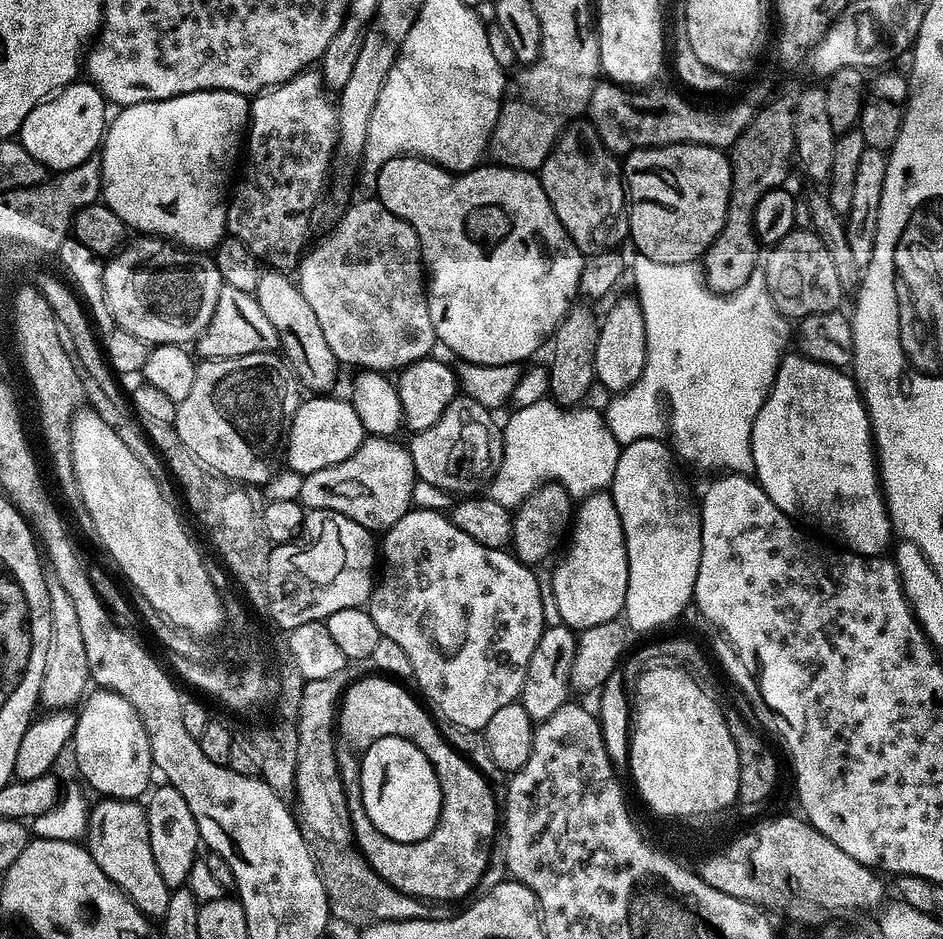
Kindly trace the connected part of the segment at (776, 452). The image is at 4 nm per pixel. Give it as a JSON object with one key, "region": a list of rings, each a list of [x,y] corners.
{"region":[[[785,355],[778,366],[766,402],[762,402],[762,410],[758,410],[758,418],[754,418],[752,457],[754,458],[754,479],[756,483],[768,495],[770,502],[774,502],[774,506],[778,506],[778,510],[782,510],[786,515],[791,516],[793,521],[799,522],[809,529],[817,528],[821,532],[817,532],[821,537],[835,542],[841,549],[857,552],[859,556],[884,556],[887,553],[887,548],[889,551],[893,547],[892,523],[888,517],[888,506],[884,502],[884,493],[880,487],[880,473],[876,462],[876,445],[872,439],[872,423],[868,417],[868,408],[860,397],[859,388],[856,387],[856,381],[847,371],[834,368],[831,364],[814,362],[809,356]]]}

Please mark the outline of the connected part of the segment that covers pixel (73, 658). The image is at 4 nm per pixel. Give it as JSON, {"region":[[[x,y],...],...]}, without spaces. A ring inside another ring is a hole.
{"region":[[[55,578],[49,579],[50,618],[52,619],[52,640],[48,644],[48,661],[44,671],[44,681],[40,687],[40,704],[48,710],[72,710],[85,699],[84,687],[89,687],[86,645],[82,643],[82,630],[74,601],[70,594],[62,590]],[[77,703],[77,704],[76,704]],[[76,704],[76,705],[75,705]]]}

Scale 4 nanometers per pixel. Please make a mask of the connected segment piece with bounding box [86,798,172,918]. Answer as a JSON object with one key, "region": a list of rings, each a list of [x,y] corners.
{"region":[[[104,798],[101,804],[93,803],[88,819],[86,844],[92,853],[94,862],[128,895],[130,902],[149,918],[162,918],[166,914],[166,906],[170,906],[172,892],[162,882],[162,874],[158,874],[158,866],[154,866],[154,850],[150,850],[150,826],[148,814],[143,803],[136,800],[114,800]]]}

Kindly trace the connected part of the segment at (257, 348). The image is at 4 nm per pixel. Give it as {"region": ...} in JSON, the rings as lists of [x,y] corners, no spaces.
{"region":[[[224,284],[218,294],[218,306],[214,306],[214,318],[210,318],[210,326],[195,341],[195,351],[206,360],[225,360],[238,358],[255,352],[275,353],[278,348],[274,325],[262,314],[262,306],[258,306],[255,295],[246,290],[234,290],[234,286]]]}

